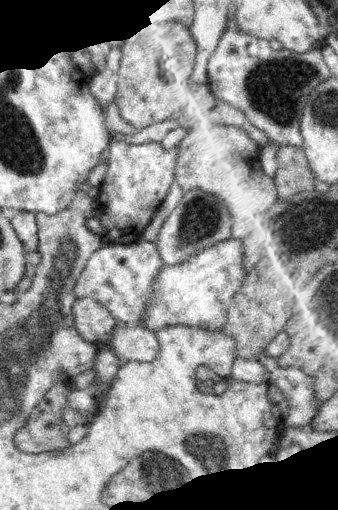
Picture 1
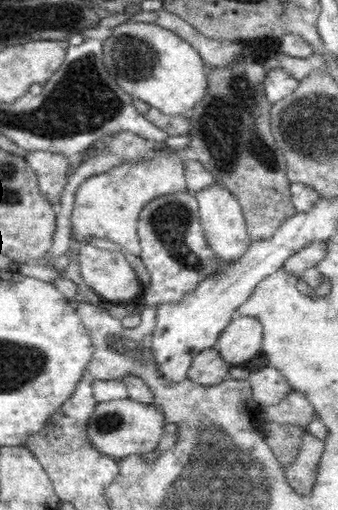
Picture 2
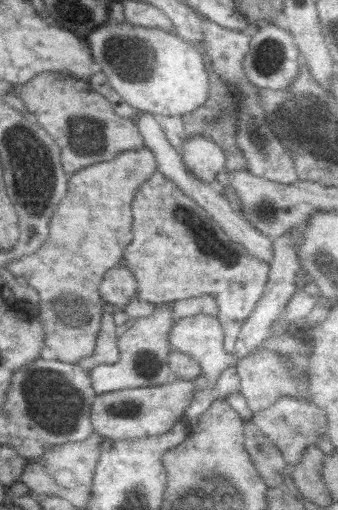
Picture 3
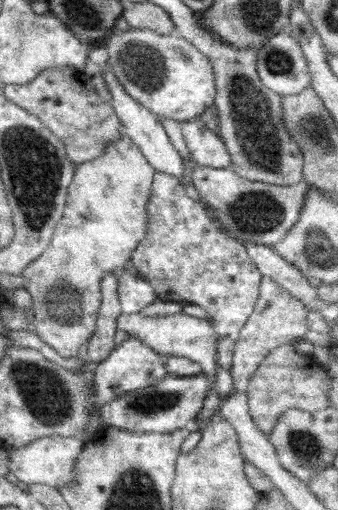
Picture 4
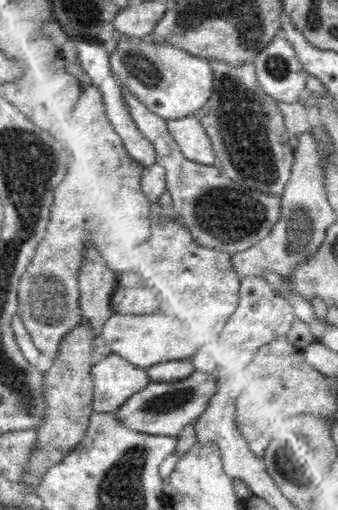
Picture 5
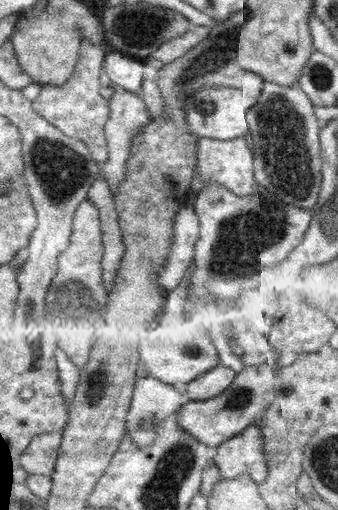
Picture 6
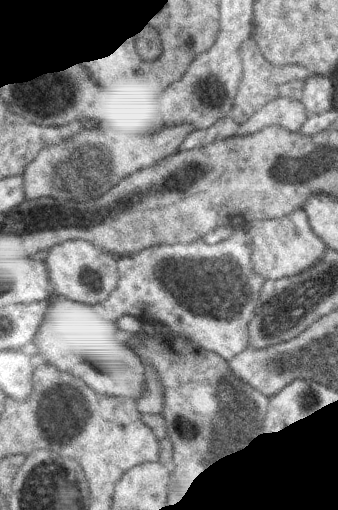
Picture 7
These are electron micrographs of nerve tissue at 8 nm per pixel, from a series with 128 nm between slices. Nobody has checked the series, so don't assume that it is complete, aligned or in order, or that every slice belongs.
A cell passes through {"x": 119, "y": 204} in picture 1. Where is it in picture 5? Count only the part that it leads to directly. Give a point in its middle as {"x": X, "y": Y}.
{"x": 127, "y": 301}

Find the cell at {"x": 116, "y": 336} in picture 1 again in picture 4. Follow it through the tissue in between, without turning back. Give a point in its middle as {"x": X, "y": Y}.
{"x": 174, "y": 335}

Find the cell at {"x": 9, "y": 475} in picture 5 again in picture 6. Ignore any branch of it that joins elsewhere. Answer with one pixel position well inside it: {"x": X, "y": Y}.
{"x": 39, "y": 458}

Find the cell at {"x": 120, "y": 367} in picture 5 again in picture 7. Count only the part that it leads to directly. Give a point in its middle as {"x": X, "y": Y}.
{"x": 22, "y": 281}

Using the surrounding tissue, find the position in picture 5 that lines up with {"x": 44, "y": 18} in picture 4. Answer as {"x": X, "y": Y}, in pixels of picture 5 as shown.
{"x": 31, "y": 13}

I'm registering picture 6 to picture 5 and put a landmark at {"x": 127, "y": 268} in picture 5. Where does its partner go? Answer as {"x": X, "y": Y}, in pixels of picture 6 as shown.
{"x": 153, "y": 283}

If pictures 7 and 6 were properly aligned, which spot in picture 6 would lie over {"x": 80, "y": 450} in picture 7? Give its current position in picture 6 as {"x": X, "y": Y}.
{"x": 323, "y": 426}

